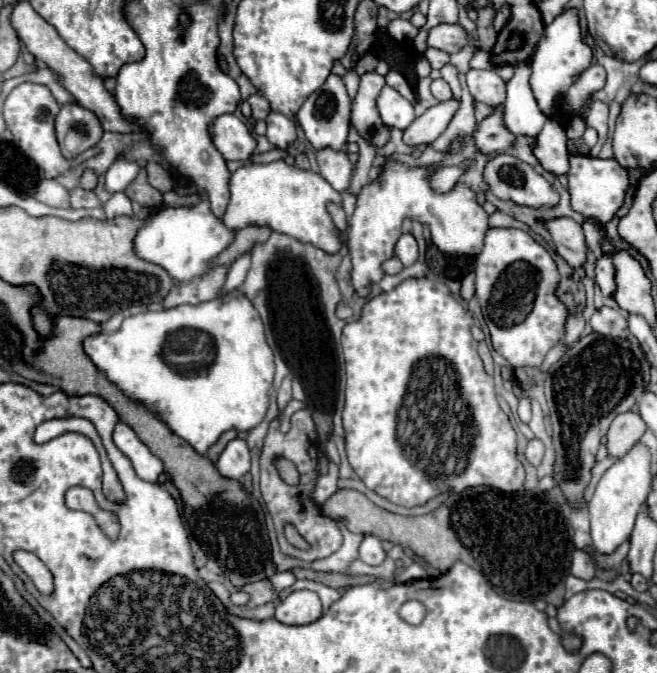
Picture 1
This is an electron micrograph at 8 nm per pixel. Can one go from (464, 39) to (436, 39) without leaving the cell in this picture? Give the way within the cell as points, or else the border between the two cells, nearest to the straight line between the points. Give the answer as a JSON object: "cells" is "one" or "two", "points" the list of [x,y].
{"cells":"one","points":[[442,30]]}

